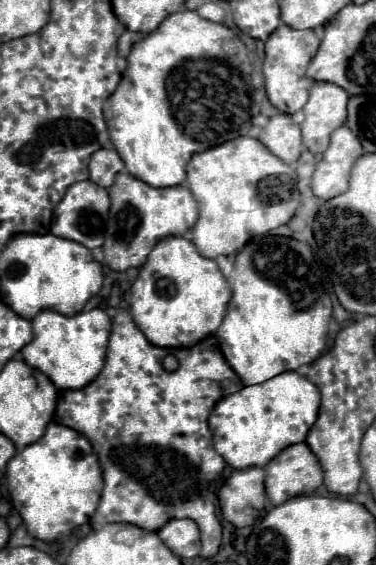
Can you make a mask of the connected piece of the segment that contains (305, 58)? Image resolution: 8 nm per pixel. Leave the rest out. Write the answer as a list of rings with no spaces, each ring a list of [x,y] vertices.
[[[279,25],[269,39],[265,41],[265,61],[263,61],[263,77],[265,77],[265,89],[271,105],[275,105],[279,111],[293,115],[307,103],[309,89],[313,85],[313,79],[307,79],[305,69],[315,55],[319,47],[319,37],[313,29],[291,29],[287,25]]]

